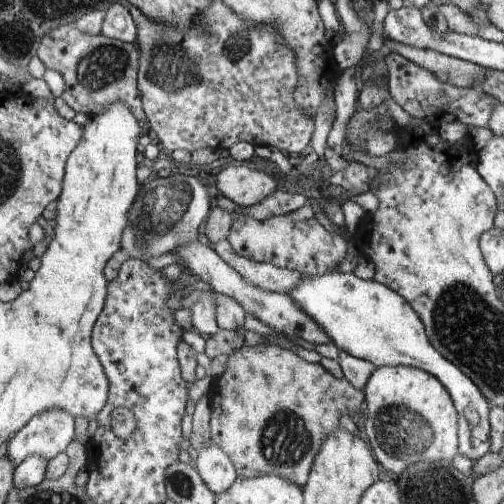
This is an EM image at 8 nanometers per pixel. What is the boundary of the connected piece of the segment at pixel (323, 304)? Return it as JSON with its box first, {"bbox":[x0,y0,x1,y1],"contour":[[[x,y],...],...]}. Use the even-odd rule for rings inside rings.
{"bbox":[288,271,489,462],"contour":[[[339,271],[304,277],[288,295],[331,338],[339,351],[369,361],[375,368],[407,365],[432,373],[452,396],[458,416],[459,454],[473,462],[489,454],[488,401],[464,372],[433,348],[421,318],[404,297],[374,279],[361,280],[353,273]]]}

